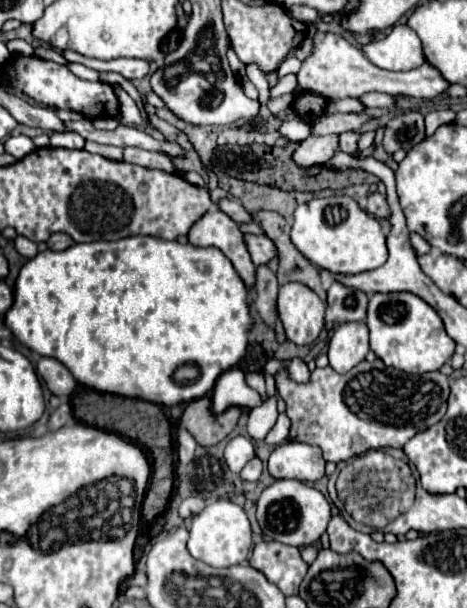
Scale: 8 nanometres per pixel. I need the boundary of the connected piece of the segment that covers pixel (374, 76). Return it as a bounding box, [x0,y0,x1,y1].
[297,25,450,99]

